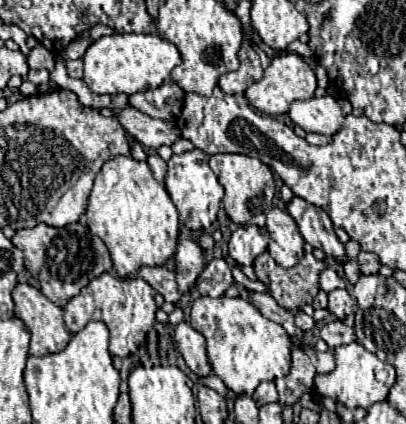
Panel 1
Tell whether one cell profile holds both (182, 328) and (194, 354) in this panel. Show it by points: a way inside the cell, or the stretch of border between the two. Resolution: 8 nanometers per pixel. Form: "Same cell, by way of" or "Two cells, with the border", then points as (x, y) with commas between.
Same cell, by way of (192, 334)

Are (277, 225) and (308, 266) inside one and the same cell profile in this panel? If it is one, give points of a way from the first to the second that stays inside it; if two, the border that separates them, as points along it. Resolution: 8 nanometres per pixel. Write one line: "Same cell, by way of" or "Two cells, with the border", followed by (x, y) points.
Two cells, with the border (267, 251), (276, 261), (276, 264), (282, 266), (282, 268), (292, 268), (305, 254)

